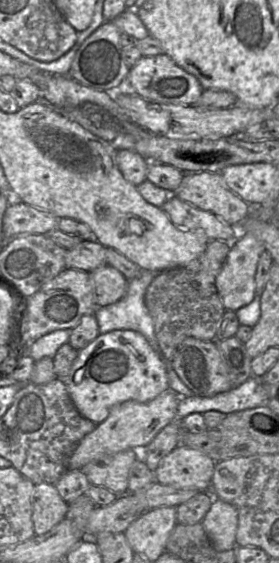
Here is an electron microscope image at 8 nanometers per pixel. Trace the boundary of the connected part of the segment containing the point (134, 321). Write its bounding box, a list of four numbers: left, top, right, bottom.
[95,270,161,354]

